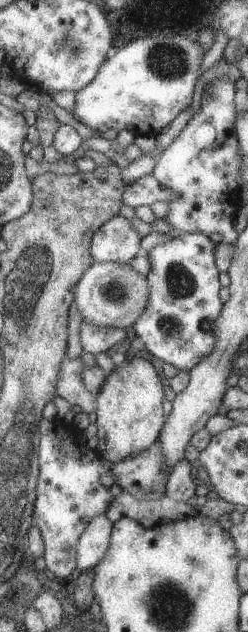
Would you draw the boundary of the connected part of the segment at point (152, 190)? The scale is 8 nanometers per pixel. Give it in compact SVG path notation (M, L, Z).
M143 175L134 180L133 184L123 187L121 194L122 203L133 209L141 205L149 206L156 201L168 203L177 196L177 194L173 195L171 190L163 188L153 175Z

